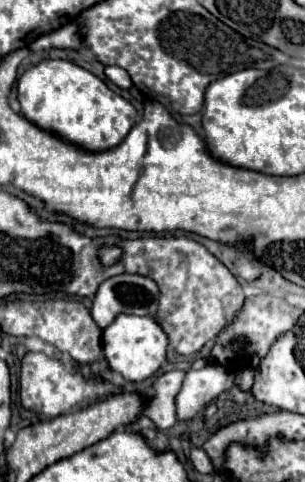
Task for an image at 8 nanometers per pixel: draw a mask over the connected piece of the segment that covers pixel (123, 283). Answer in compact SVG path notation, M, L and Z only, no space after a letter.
M123 273L101 283L93 299L91 315L95 323L101 329L105 329L121 313L153 317L157 309L159 309L157 283L143 275Z

